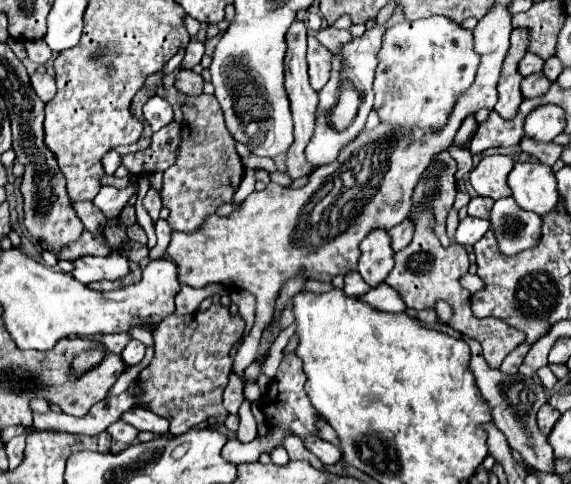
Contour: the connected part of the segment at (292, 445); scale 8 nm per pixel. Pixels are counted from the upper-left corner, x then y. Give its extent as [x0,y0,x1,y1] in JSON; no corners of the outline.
[284,432,324,468]

